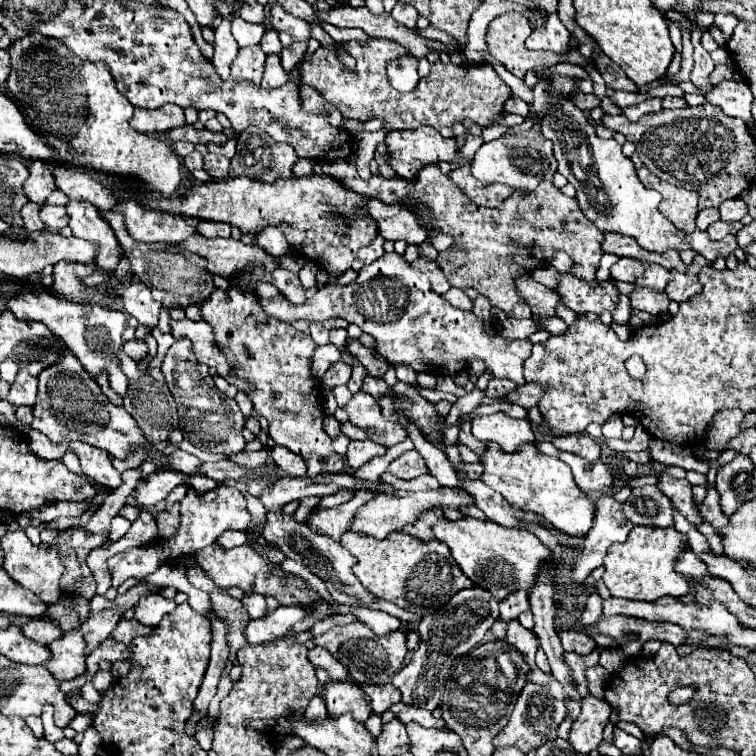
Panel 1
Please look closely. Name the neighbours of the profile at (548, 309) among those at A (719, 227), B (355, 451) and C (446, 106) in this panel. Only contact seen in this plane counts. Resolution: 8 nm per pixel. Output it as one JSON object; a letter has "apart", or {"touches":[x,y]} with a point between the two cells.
{"A":"apart","B":"apart","C":"apart"}

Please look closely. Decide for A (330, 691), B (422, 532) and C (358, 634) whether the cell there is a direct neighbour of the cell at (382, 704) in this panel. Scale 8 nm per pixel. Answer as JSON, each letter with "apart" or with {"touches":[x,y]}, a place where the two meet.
{"A":{"touches":[367,699]},"B":"apart","C":{"touches":[376,684]}}

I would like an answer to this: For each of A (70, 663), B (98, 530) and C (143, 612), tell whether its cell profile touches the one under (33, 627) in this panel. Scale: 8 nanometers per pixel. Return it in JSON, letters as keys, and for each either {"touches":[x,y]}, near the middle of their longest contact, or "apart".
{"A":{"touches":[56,639]},"B":{"touches":[56,626]},"C":"apart"}

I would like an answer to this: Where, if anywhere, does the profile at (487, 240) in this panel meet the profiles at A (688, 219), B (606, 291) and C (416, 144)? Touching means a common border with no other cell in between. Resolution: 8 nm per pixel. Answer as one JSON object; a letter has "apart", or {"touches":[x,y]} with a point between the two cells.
{"A":"apart","B":{"touches":[580,277]},"C":{"touches":[417,173]}}

